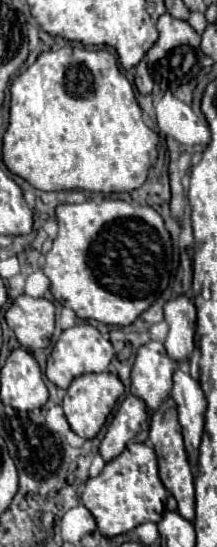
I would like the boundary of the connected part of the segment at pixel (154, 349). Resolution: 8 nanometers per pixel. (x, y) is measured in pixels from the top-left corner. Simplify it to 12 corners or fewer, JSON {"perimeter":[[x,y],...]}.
{"perimeter":[[160,341],[138,349],[132,385],[150,409],[168,399],[178,363]]}

